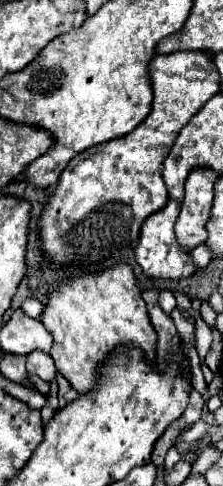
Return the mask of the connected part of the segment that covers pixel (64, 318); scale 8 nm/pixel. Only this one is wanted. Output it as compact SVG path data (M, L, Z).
M116 264L100 274L84 274L62 284L52 284L40 322L54 336L50 356L56 364L56 372L62 374L80 394L96 386L94 370L114 346L132 342L150 358L156 352L158 336L150 324L146 304L128 264Z

